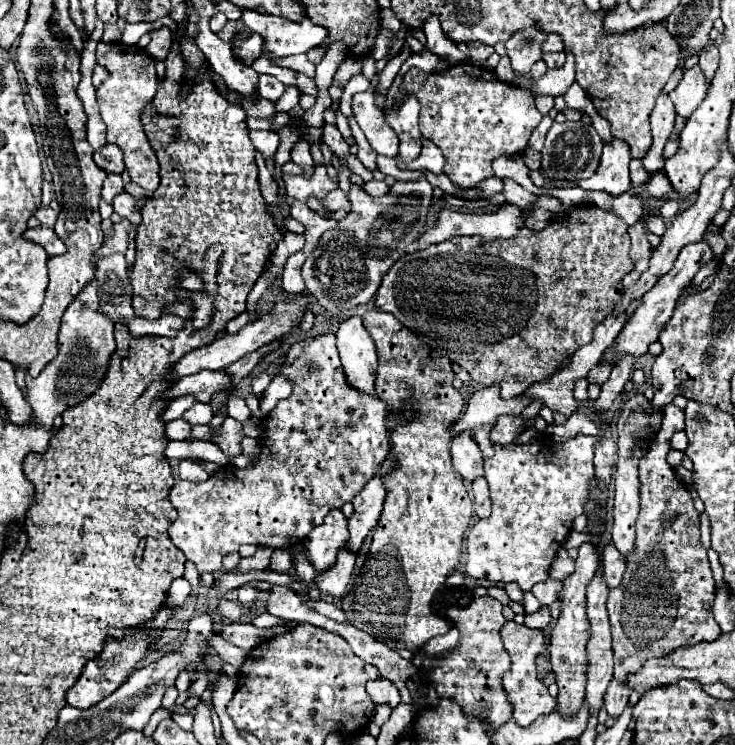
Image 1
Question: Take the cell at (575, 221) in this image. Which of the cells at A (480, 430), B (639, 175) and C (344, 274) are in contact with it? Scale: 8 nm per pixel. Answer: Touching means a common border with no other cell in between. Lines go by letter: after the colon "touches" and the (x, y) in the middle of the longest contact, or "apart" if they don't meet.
A: touches (499, 391)
B: apart
C: touches (386, 273)

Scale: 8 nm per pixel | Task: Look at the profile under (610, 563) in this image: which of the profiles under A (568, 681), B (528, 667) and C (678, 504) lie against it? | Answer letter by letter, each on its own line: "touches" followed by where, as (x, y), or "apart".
A: touches (600, 559)
B: apart
C: touches (622, 577)

